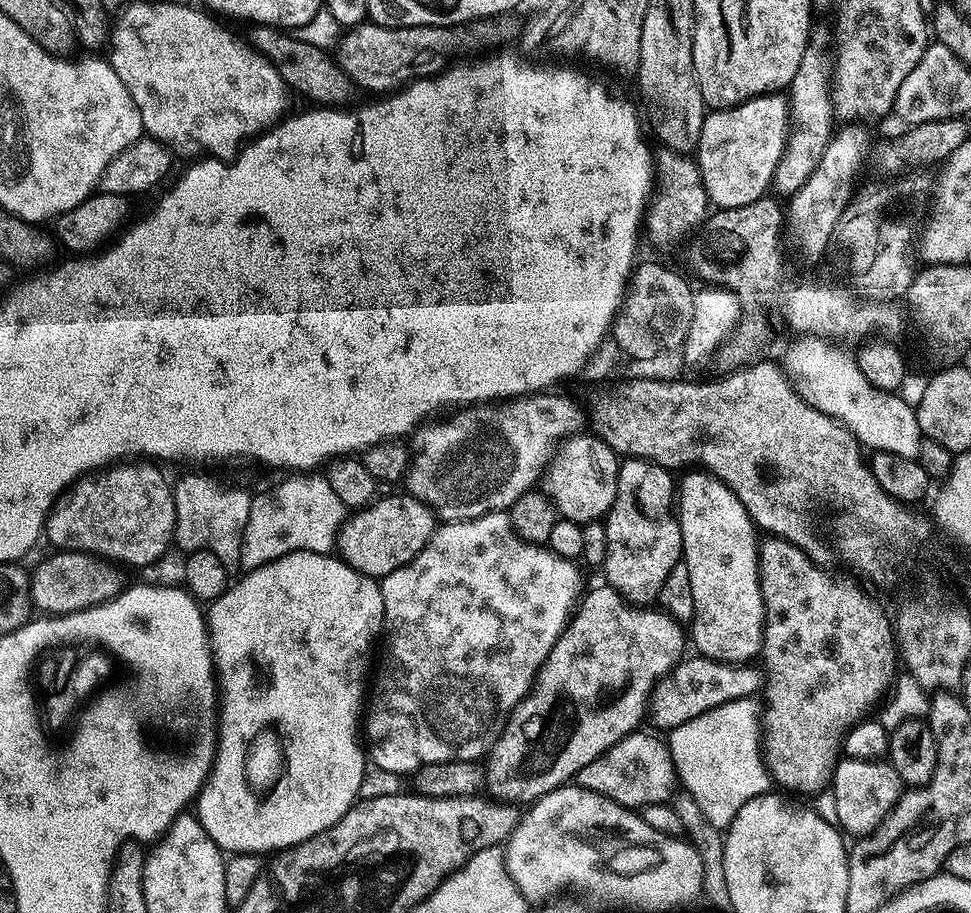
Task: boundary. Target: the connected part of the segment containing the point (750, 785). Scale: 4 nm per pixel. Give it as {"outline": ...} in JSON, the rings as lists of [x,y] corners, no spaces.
{"outline":[[[755,699],[735,700],[714,706],[714,710],[706,710],[706,714],[698,714],[698,718],[690,718],[690,722],[671,729],[667,736],[666,747],[672,757],[675,775],[680,784],[684,783],[681,784],[683,791],[690,793],[694,802],[698,802],[698,810],[706,814],[706,822],[710,822],[710,826],[727,830],[738,810],[742,810],[750,798],[765,795],[769,791],[770,773],[762,751],[762,708]]]}

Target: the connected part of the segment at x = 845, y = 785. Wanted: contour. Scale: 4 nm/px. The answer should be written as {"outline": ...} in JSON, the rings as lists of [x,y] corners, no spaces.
{"outline":[[[844,758],[832,771],[830,793],[832,808],[836,811],[834,820],[845,833],[853,832],[853,837],[867,836],[880,825],[882,818],[892,809],[902,791],[902,781],[887,759],[855,760]]]}

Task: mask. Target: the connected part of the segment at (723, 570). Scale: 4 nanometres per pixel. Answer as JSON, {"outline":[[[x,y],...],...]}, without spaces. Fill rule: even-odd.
{"outline":[[[688,470],[678,480],[678,519],[682,563],[688,567],[694,614],[690,621],[690,644],[711,660],[748,662],[761,655],[764,647],[764,599],[760,589],[760,546],[752,517],[722,481],[704,470]]]}

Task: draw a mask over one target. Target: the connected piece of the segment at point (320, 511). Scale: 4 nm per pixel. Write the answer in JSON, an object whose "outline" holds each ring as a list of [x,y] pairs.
{"outline":[[[292,474],[289,480],[281,482],[269,492],[253,495],[250,516],[246,521],[245,533],[242,534],[240,563],[245,569],[261,568],[263,564],[274,562],[291,552],[331,553],[337,547],[340,528],[346,519],[346,509],[338,502],[338,494],[330,490],[330,482],[320,474]]]}

